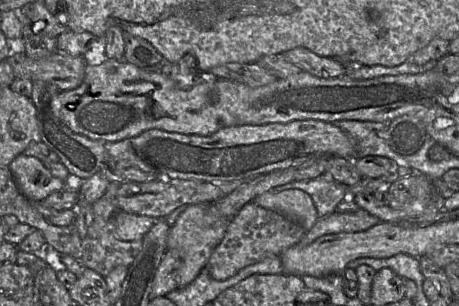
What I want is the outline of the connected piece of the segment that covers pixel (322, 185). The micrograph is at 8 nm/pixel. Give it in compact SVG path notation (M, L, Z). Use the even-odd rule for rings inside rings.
M327 176L286 183L269 191L280 192L289 189L299 189L310 195L319 219L335 212L338 204L349 197L346 186Z

